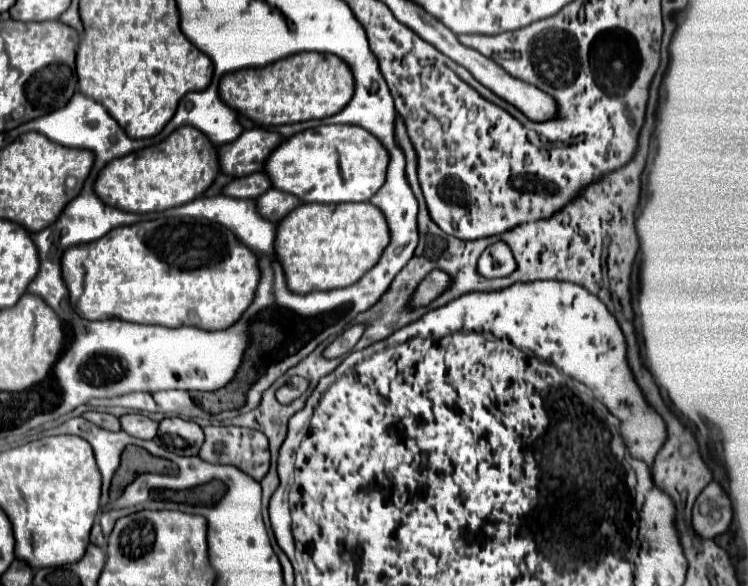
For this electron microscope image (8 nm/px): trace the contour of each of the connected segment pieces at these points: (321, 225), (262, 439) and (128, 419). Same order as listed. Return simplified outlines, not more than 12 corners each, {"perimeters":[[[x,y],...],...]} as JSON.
{"perimeters":[[[302,204],[276,234],[298,294],[358,282],[390,242],[366,204]],[[206,426],[200,458],[232,464],[256,480],[270,468],[268,438]],[[144,414],[120,418],[122,430],[134,438],[152,440],[158,422]]]}

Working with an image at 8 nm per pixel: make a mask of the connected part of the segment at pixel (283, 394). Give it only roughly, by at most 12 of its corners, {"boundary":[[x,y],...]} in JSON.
{"boundary":[[282,386],[276,392],[278,400],[292,400],[300,398],[302,392],[294,386]]}

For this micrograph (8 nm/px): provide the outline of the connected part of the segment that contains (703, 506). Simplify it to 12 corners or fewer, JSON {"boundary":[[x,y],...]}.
{"boundary":[[718,482],[696,500],[692,524],[714,538],[732,522],[732,502]]}

